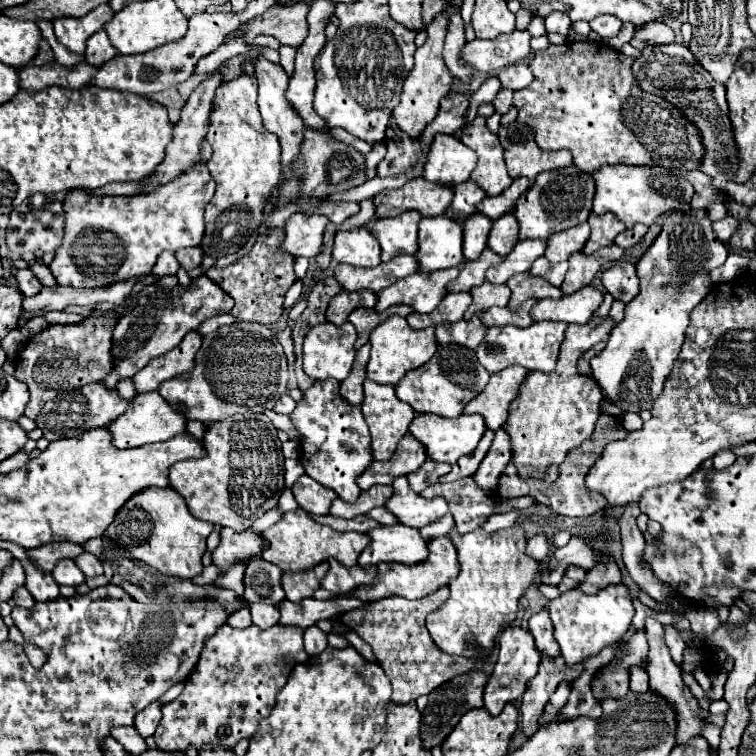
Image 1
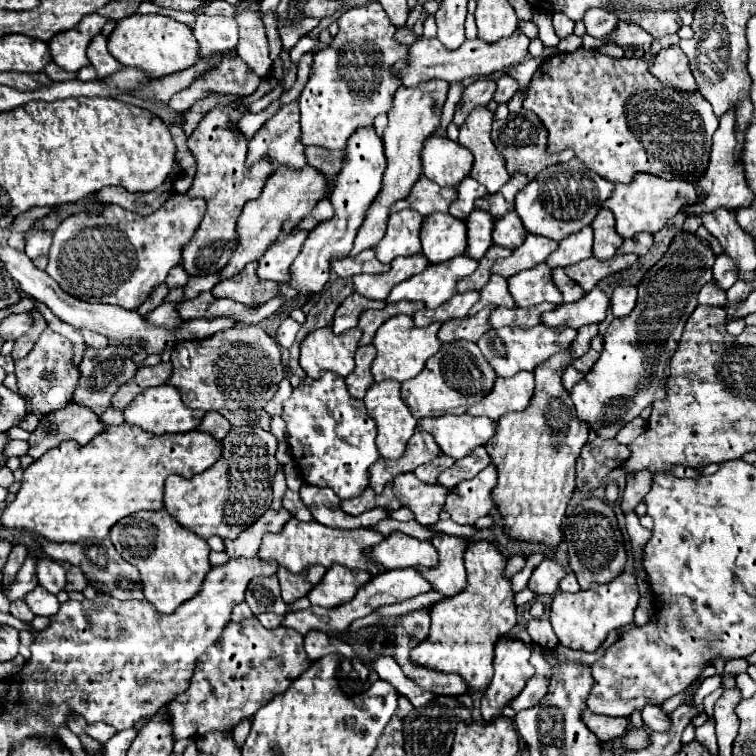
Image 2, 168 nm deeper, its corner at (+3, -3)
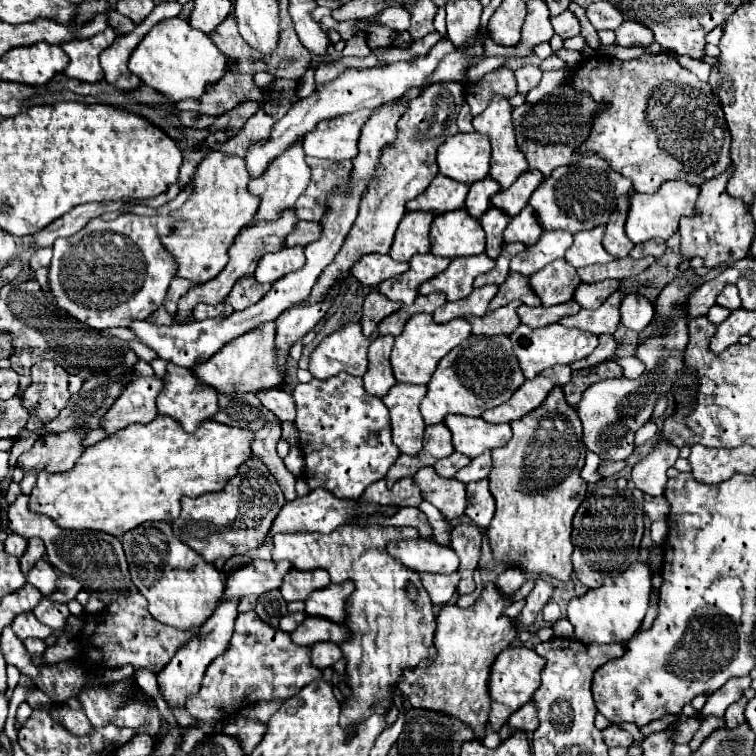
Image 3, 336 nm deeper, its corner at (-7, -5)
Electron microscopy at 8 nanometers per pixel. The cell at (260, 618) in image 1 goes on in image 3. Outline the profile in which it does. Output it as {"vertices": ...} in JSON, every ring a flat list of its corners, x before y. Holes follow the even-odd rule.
{"vertices":[[289,612,281,618,281,630,283,632,293,632,305,618,307,618,305,612]]}

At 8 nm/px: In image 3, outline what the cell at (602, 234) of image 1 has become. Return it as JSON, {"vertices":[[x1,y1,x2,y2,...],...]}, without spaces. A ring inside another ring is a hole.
{"vertices":[[625,194,623,198,619,198,615,212,611,214,607,228,605,228,605,236,603,236,603,246,605,250,615,256,615,258,625,258,629,256,631,248,635,246,627,234,625,234,625,220,627,220,627,210,629,210,629,198,631,194]]}

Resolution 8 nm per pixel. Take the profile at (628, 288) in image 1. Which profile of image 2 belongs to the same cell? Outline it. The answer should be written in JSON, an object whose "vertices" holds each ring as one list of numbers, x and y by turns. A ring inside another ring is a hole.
{"vertices":[[617,286,611,296,611,312,615,318,627,316,637,300,637,286]]}

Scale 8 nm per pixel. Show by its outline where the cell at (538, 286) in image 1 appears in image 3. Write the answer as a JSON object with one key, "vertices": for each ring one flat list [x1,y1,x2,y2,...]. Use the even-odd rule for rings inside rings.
{"vertices":[[557,258,555,262,547,264,543,270,531,276,531,286,541,298,543,306,555,306,571,300,579,284,581,278,577,270,571,264,567,264,565,258]]}

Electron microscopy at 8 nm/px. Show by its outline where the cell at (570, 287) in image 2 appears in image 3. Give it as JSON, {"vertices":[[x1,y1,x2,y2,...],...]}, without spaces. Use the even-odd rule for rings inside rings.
{"vertices":[[603,280,595,284,579,284,575,290,575,302,579,302,581,308,595,310,599,308,613,292,621,290,621,280]]}

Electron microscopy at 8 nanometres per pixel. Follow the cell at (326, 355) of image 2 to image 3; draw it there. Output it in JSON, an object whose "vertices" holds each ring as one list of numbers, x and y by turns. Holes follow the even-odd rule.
{"vertices":[[347,324,323,338,311,354,309,370,315,378,327,380,339,372,363,376,367,372,367,348,371,338,365,338,359,324]]}

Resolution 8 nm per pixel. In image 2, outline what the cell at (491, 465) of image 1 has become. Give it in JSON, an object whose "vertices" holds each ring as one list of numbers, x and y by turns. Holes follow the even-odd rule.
{"vertices":[[493,464,483,468,475,478,465,480,447,496,447,502,439,514,439,520,453,520,457,524,475,524,477,518,489,514,495,508,491,496,497,484,497,470]]}

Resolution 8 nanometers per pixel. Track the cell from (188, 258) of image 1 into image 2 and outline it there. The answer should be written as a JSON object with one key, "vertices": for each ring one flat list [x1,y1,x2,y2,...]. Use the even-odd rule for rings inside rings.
{"vertices":[[177,264,177,266,171,268,171,272,169,272,169,276,167,276,165,282,167,282,167,286,173,290,173,288,177,288,177,286,185,286,187,280,189,280,189,274,183,272,181,264]]}

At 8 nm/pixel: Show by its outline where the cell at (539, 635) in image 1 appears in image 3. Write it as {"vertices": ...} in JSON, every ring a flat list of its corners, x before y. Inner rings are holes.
{"vertices":[[529,702,523,706,523,710,517,710,511,718,509,718,509,734,515,732,535,732,537,726,537,710,535,704]]}

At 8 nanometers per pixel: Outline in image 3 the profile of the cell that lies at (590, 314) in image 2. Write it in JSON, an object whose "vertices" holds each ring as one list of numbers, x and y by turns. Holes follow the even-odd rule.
{"vertices":[[613,292,597,310,581,310,579,314,561,318,559,322,567,328,587,330,597,336,615,334,615,330,619,326,619,302,621,300,623,300,623,294]]}

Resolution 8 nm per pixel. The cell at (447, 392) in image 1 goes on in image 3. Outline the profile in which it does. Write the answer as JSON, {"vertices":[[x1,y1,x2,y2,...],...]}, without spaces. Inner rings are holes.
{"vertices":[[469,336,459,346,455,346,437,366,431,382,427,384,427,396,421,402,421,416,425,424,439,424,447,414,463,414,463,416,481,416,485,410,495,408,507,402,513,392,525,382,523,370,519,370,519,360,513,354,513,346,509,336]]}

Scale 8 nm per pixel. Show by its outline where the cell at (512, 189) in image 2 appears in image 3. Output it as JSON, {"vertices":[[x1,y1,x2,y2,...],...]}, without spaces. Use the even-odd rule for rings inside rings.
{"vertices":[[527,170,507,190,495,194,495,198,491,198,491,204,509,216,517,216,527,206,531,194,541,184,541,180,543,174,539,174,539,170]]}

